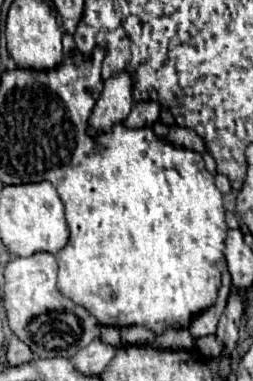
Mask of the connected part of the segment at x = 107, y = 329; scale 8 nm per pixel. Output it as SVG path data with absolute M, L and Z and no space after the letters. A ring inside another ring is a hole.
M101 326L101 342L105 344L111 344L111 346L119 346L119 330L117 328L111 328L111 326Z

